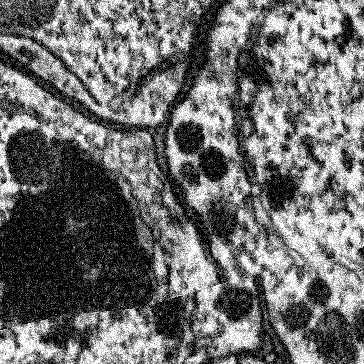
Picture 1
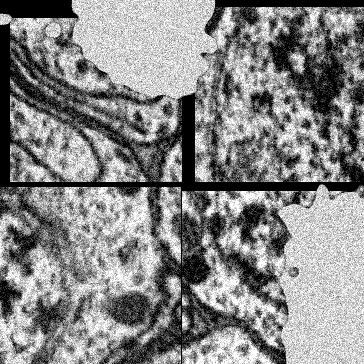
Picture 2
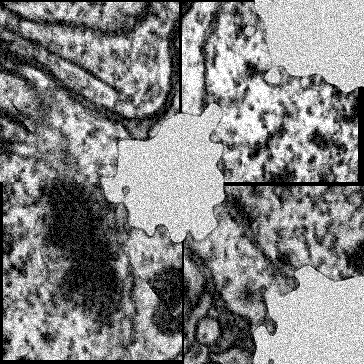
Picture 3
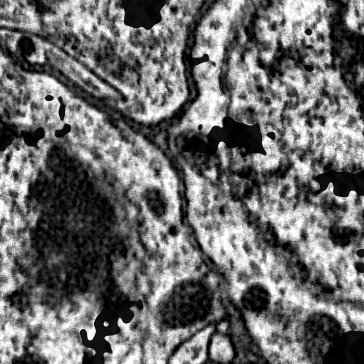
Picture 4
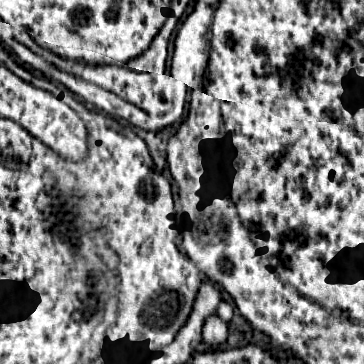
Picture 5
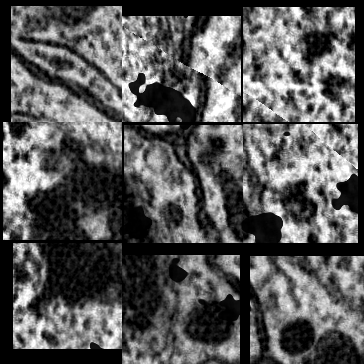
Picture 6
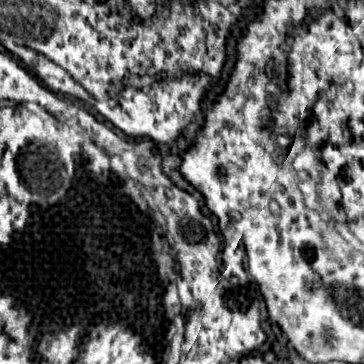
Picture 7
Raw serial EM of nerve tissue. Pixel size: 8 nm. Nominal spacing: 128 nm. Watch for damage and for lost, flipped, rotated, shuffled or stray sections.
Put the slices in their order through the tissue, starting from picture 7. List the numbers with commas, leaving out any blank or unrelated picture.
7, 1, 6, 4, 3, 5, 2

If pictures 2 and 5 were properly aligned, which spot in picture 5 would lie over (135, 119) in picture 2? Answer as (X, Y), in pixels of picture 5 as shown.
(137, 106)

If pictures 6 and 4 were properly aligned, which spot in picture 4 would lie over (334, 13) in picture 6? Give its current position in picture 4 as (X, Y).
(353, 13)

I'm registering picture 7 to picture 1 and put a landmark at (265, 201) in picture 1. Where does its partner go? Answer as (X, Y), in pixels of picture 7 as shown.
(290, 182)

